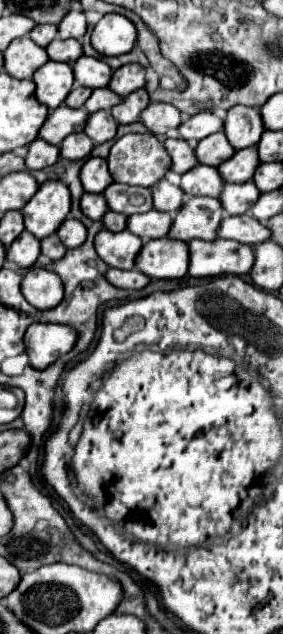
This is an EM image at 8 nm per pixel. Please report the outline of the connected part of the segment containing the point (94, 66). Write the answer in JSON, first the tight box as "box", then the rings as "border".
{"box":[73,56,113,90],"border":[[[81,56],[73,66],[73,72],[75,72],[75,80],[81,86],[87,86],[91,90],[109,86],[109,80],[113,76],[113,70],[109,68],[109,64],[91,56]]]}

